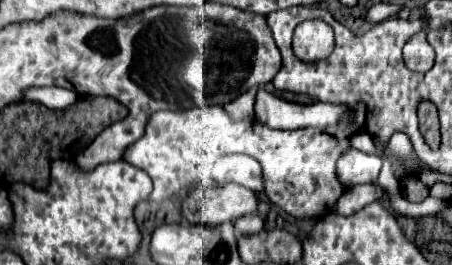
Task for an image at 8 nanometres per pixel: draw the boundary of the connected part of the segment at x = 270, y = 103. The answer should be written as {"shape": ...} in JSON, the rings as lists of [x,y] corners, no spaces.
{"shape":[[[258,90],[256,96],[256,118],[268,128],[276,130],[296,130],[296,128],[324,128],[330,124],[336,124],[340,118],[342,108],[314,102],[310,106],[286,102],[282,98],[276,98],[274,94],[266,90]]]}

